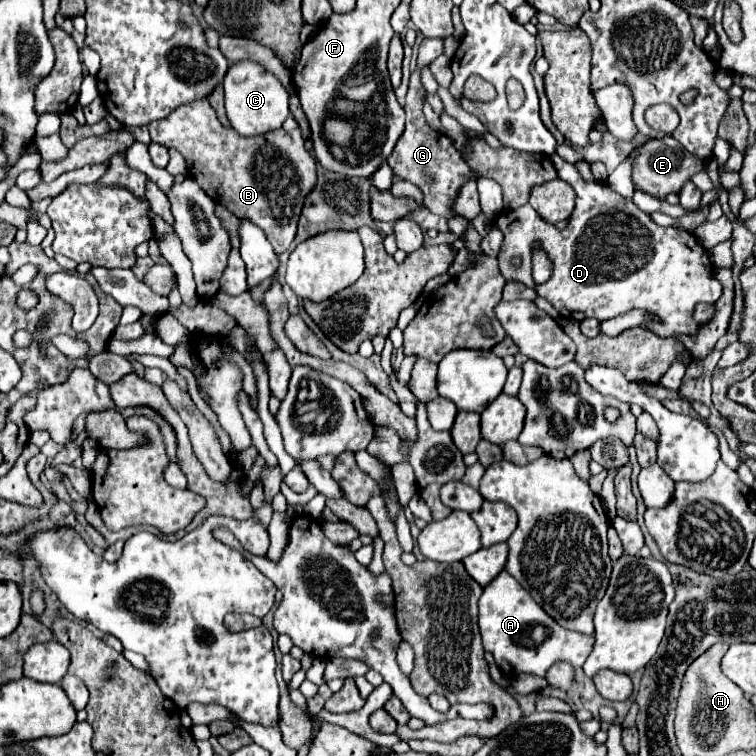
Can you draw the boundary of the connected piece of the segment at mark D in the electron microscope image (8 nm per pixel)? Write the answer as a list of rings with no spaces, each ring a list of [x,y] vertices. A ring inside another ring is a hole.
[[[556,153],[552,155],[552,163],[558,177],[576,189],[576,207],[568,219],[568,227],[558,231],[554,225],[542,223],[528,203],[506,213],[502,211],[494,221],[494,227],[504,235],[498,253],[502,277],[534,287],[566,319],[582,321],[594,317],[602,323],[630,309],[642,309],[662,319],[662,323],[642,321],[642,329],[658,337],[694,337],[698,333],[698,323],[692,317],[694,307],[698,303],[716,303],[722,295],[722,285],[712,275],[714,267],[708,251],[688,231],[658,227],[650,221],[648,213],[640,211],[630,199],[616,195],[608,185],[584,181],[578,169]],[[536,243],[540,243],[552,263],[552,275],[542,285],[536,285],[528,273]],[[516,255],[522,257],[522,267],[518,269],[510,263]]]

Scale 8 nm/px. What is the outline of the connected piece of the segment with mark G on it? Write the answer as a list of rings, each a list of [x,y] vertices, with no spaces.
[[[424,39],[422,45],[418,47],[418,67],[416,71],[412,71],[410,75],[410,87],[408,87],[408,95],[406,95],[406,105],[404,105],[404,111],[406,111],[406,129],[402,133],[402,137],[398,139],[394,151],[390,153],[390,157],[386,159],[388,165],[392,167],[392,171],[418,185],[422,195],[424,195],[424,205],[440,215],[440,217],[454,217],[452,213],[452,203],[456,199],[456,193],[460,191],[460,187],[474,177],[474,173],[470,171],[470,167],[464,163],[464,159],[460,157],[460,153],[456,151],[456,147],[452,145],[452,139],[446,137],[444,133],[440,131],[434,131],[428,127],[426,119],[424,119],[424,113],[422,113],[422,105],[424,105],[424,97],[426,97],[426,89],[422,87],[422,81],[420,81],[420,71],[422,67],[430,65],[438,55],[442,55],[442,39]]]

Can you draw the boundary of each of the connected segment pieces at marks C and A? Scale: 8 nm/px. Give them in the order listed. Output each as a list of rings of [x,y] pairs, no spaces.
[[[238,61],[228,67],[224,77],[224,107],[230,125],[244,137],[268,133],[280,129],[284,119],[288,117],[288,91],[280,83],[280,79],[268,73],[260,63],[254,61]]]
[[[502,571],[488,587],[484,587],[480,597],[478,625],[482,631],[484,649],[492,653],[496,665],[506,675],[546,675],[548,667],[560,659],[566,659],[574,669],[580,669],[594,643],[594,637],[576,635],[576,631],[564,631],[552,617],[546,615],[532,595],[528,595],[528,591],[524,591],[524,587],[520,587],[520,583],[508,575],[508,571]]]

